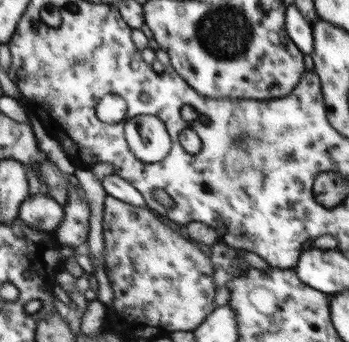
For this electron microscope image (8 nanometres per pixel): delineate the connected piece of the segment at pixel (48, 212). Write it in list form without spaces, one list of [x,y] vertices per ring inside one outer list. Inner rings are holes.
[[[40,192],[33,197],[26,197],[19,206],[18,217],[24,225],[40,231],[56,232],[60,223],[64,221],[65,212],[62,205]]]

